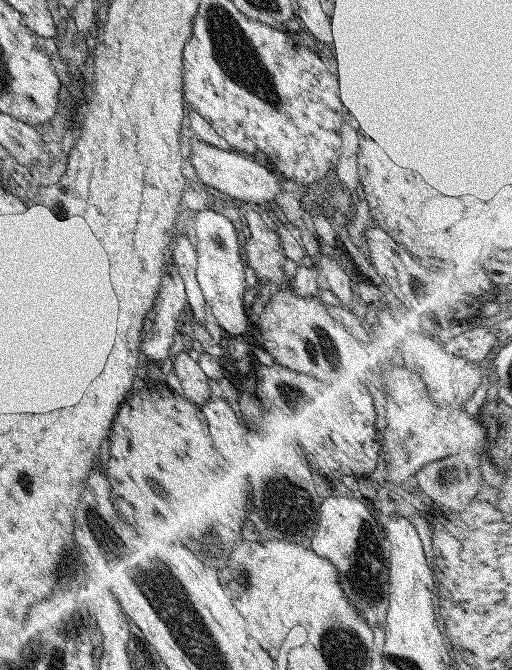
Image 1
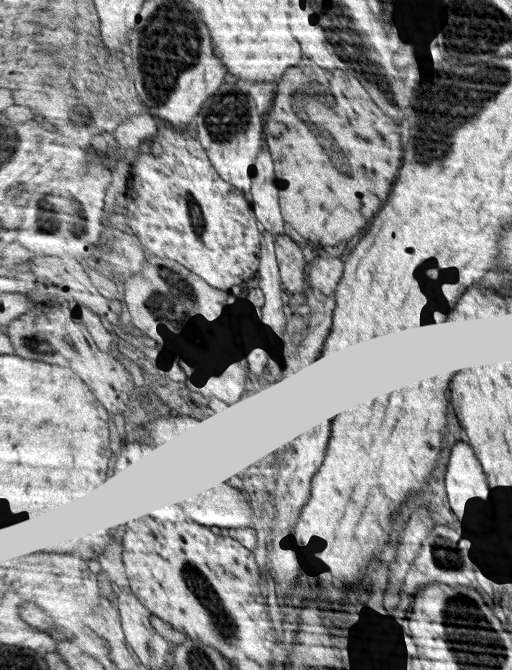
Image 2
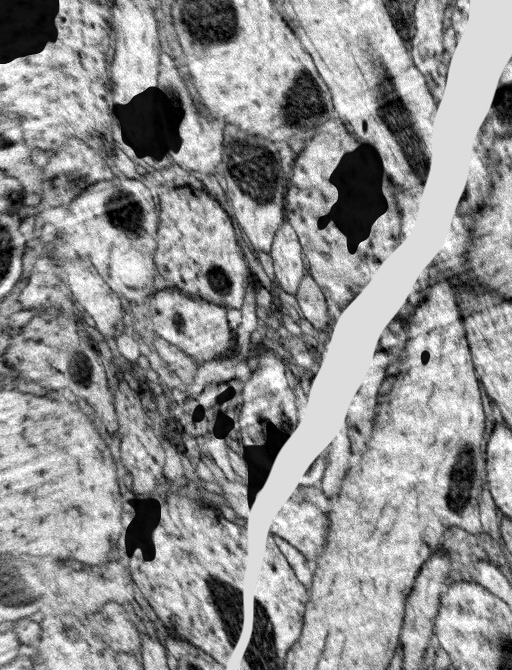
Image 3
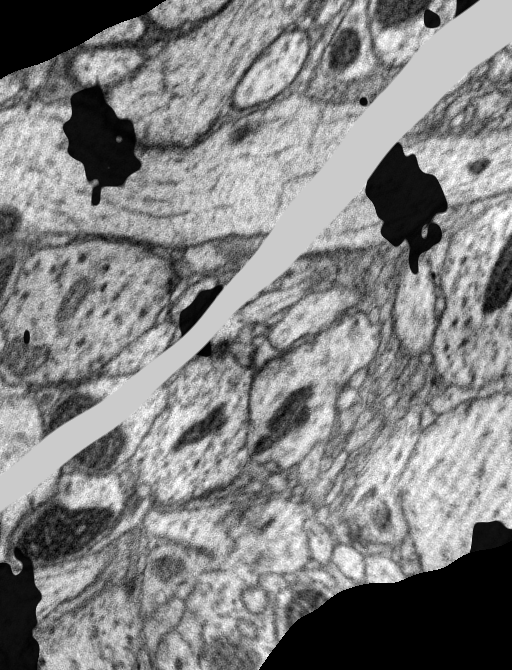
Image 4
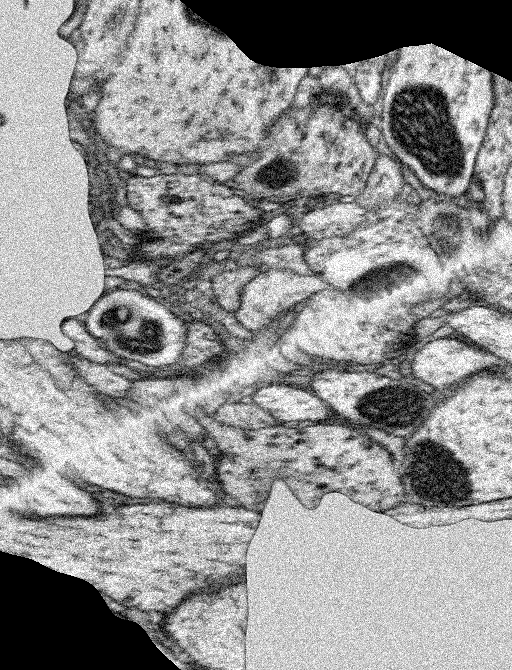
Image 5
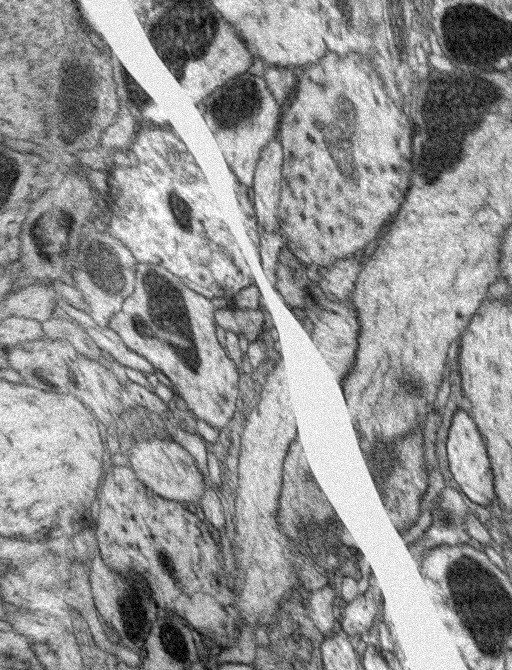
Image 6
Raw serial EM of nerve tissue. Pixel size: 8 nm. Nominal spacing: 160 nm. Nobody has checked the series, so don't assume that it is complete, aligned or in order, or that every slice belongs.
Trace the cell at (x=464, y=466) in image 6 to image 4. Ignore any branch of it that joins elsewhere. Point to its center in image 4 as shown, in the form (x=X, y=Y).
(x=270, y=73)

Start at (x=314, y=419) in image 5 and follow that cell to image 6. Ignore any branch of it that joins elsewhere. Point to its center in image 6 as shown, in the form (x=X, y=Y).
(x=268, y=193)

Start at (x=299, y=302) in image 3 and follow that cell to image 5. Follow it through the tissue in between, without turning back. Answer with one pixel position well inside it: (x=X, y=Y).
(x=244, y=417)

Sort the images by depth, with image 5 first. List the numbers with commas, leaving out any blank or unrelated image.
5, 3, 1, 4, 2, 6

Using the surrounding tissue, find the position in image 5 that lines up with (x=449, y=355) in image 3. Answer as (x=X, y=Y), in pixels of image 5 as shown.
(x=177, y=482)

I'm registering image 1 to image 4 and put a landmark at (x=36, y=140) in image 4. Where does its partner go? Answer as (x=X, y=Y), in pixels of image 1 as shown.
(x=14, y=473)

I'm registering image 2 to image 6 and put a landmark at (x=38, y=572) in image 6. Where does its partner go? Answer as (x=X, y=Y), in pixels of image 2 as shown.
(x=52, y=581)

